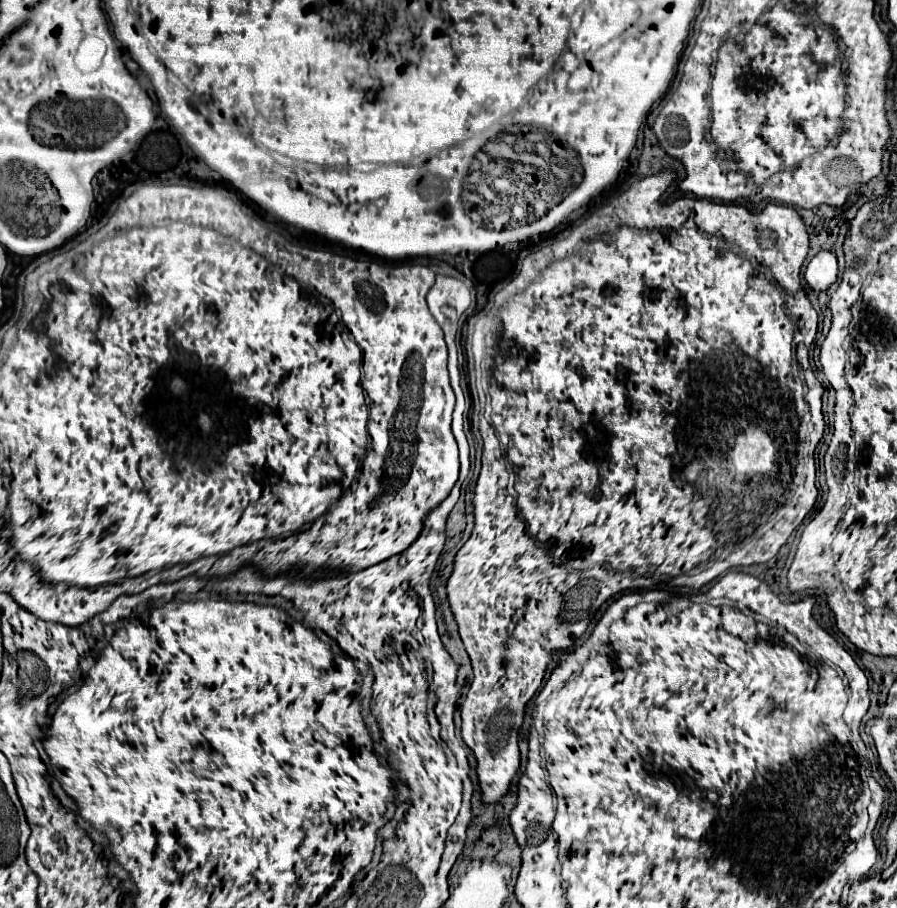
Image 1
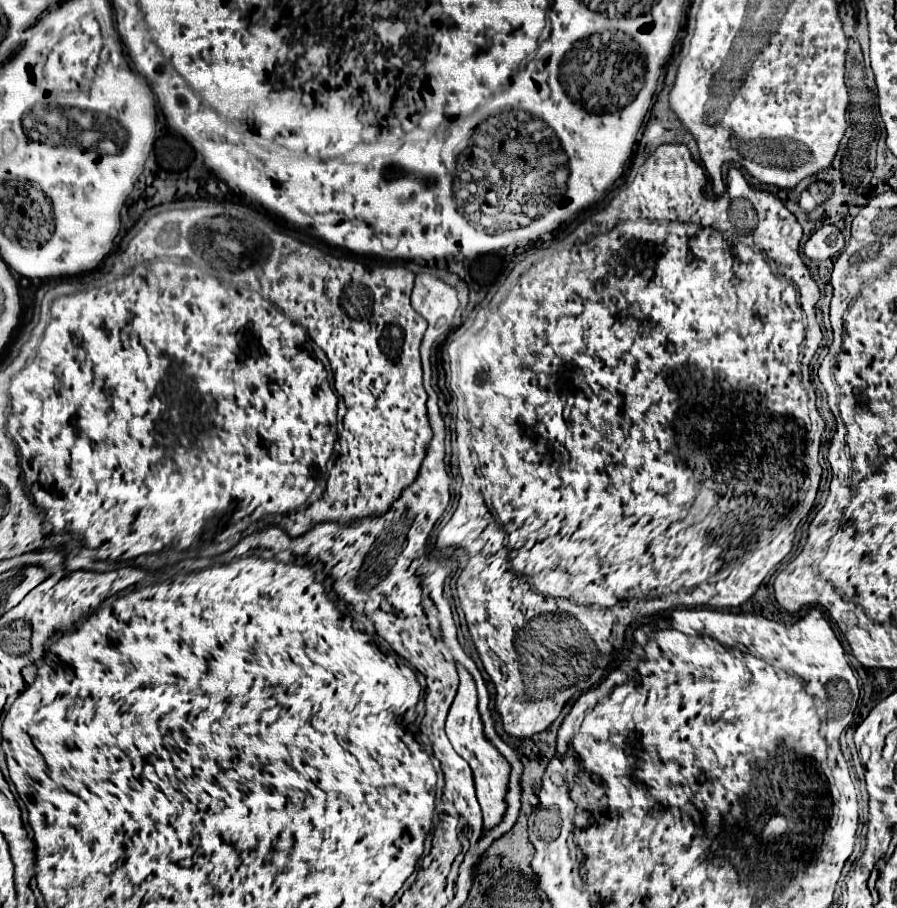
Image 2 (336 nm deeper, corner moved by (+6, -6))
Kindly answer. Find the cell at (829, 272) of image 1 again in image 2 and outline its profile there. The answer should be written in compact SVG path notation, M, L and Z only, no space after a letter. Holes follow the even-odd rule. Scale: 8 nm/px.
M827 225L827 227L821 227L819 231L815 231L811 235L811 239L805 243L805 255L811 259L811 261L827 261L831 257L835 257L837 253L841 253L845 247L845 237L843 233L833 227L833 225Z

